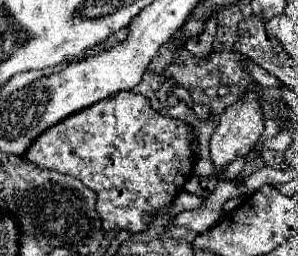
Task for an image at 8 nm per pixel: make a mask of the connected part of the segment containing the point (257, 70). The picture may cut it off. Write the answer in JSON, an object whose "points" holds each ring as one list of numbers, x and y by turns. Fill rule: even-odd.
{"points":[[243,62,245,64,245,68,247,68,247,72,249,74,253,74,253,78,257,80,257,84,259,86,267,86,267,88,281,88,281,82,273,76,273,74,269,74,267,70,263,70,261,66,257,66,257,64,253,64,253,62]]}

